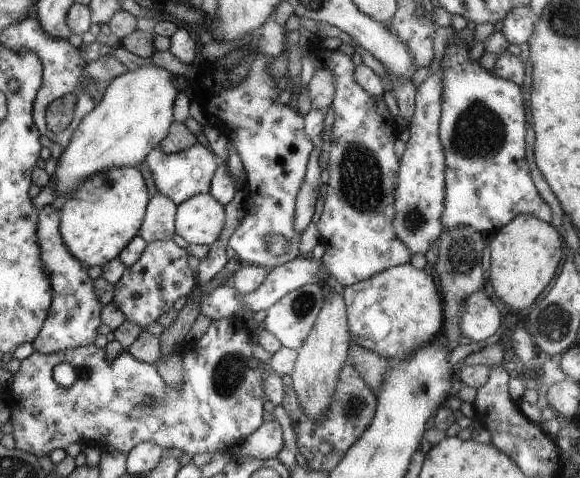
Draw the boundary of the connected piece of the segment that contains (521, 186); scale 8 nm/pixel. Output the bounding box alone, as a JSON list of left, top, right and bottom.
[439,38,551,236]

